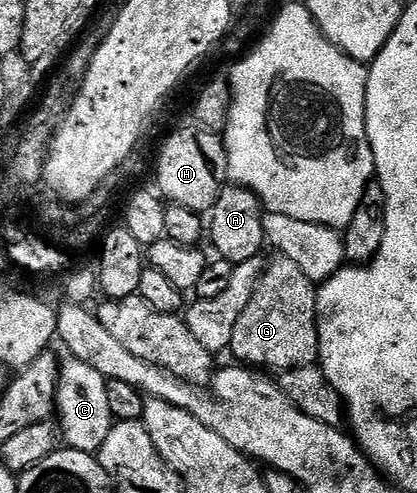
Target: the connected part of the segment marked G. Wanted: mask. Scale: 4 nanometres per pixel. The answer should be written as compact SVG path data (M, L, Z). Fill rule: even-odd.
M275 257L272 263L266 264L263 276L259 279L257 289L253 293L253 297L249 297L249 305L245 305L245 313L241 313L241 318L237 320L237 326L233 329L233 341L231 342L230 354L235 354L240 364L250 365L255 369L267 369L263 367L272 367L275 373L292 371L298 367L309 367L319 362L319 318L317 317L317 309L315 308L315 296L317 294L316 284L309 281L309 277L305 277L305 273L301 273L301 269L297 269L297 265L293 265L293 261L282 257Z

